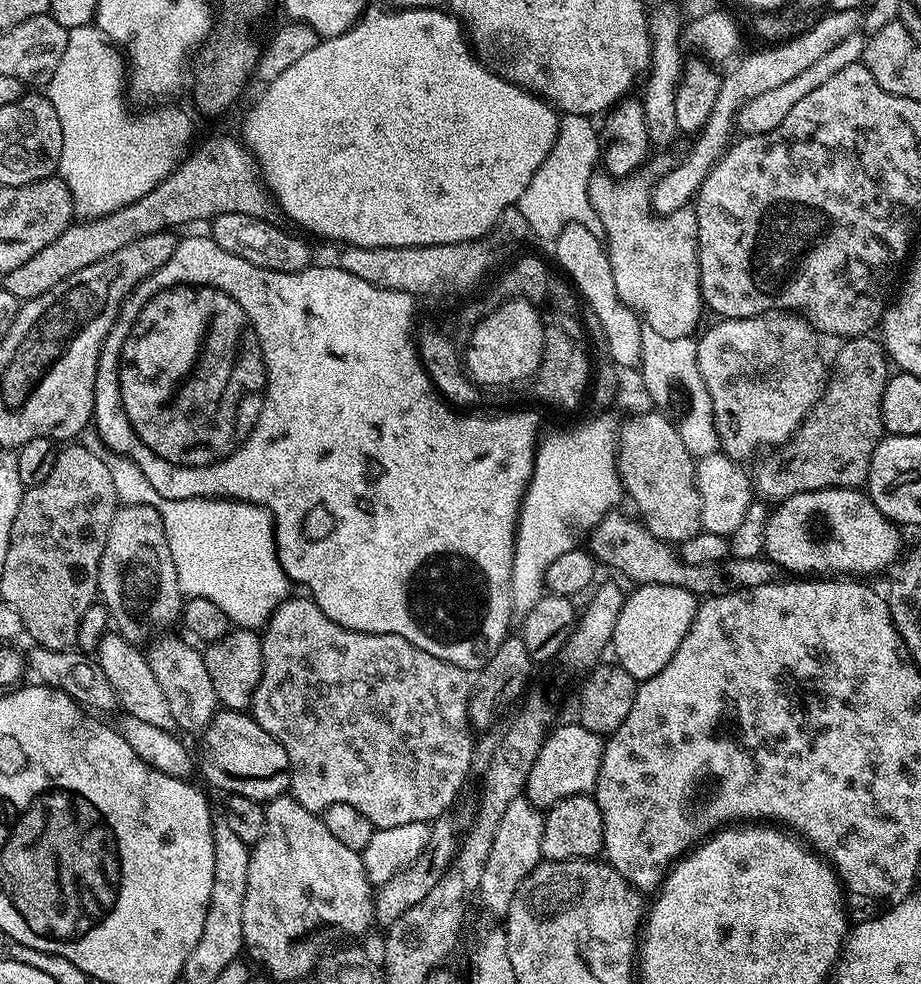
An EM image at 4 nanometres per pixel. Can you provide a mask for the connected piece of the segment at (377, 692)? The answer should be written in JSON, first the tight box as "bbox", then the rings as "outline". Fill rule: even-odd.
{"bbox":[250,595,474,829],"outline":[[[307,595],[295,596],[282,601],[276,607],[276,613],[269,618],[268,623],[262,629],[260,645],[264,669],[262,678],[252,695],[250,709],[250,715],[258,722],[258,726],[262,726],[262,730],[266,730],[266,734],[274,737],[286,750],[288,767],[292,773],[291,795],[295,796],[302,806],[306,806],[306,810],[317,814],[323,813],[325,808],[334,806],[338,802],[346,802],[362,810],[362,814],[371,818],[373,829],[400,827],[412,822],[439,821],[444,816],[443,812],[455,802],[460,787],[470,780],[470,756],[474,740],[472,736],[468,737],[468,732],[470,733],[468,723],[469,673],[442,658],[434,658],[434,654],[426,654],[426,650],[406,642],[406,638],[398,638],[394,634],[355,632],[346,626],[338,626],[338,622],[322,614],[315,600]]]}

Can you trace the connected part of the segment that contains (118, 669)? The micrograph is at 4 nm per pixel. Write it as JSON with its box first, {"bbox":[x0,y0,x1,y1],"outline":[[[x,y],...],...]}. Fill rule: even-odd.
{"bbox":[94,631,176,732],"outline":[[[109,631],[100,640],[94,656],[110,686],[116,692],[116,699],[123,706],[123,711],[134,718],[142,718],[142,722],[150,722],[150,726],[158,726],[162,730],[172,732],[176,728],[174,714],[170,714],[170,705],[166,703],[166,694],[162,694],[162,686],[158,686],[158,678],[154,678],[154,670],[150,670],[147,655],[136,649],[137,645],[119,632]]]}

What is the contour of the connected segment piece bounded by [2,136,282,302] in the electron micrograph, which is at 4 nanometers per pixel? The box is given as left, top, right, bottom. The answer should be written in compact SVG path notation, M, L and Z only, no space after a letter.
M212 136L209 140L198 144L185 155L184 159L177 164L174 171L162 183L154 186L154 190L150 190L150 194L146 194L138 202L125 208L115 209L108 216L88 218L69 224L67 230L58 234L58 238L54 238L54 242L50 242L50 246L38 250L38 254L34 254L34 258L30 258L28 261L22 262L22 266L18 266L18 270L10 270L10 274L3 276L2 286L4 289L10 294L14 294L17 302L33 300L46 294L46 290L54 290L54 286L58 286L58 282L70 278L70 274L114 254L114 250L122 250L122 246L143 236L175 229L175 224L192 224L195 220L211 222L222 214L250 214L250 218L262 218L271 224L281 223L280 205L273 200L272 193L268 191L260 171L256 167L256 160L237 137L235 140L232 136Z

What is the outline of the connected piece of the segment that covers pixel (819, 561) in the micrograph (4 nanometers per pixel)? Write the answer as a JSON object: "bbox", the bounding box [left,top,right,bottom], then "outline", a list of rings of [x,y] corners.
{"bbox":[763,488,901,578],"outline":[[[823,488],[813,492],[799,492],[789,496],[786,500],[779,501],[771,509],[766,534],[764,535],[763,555],[774,561],[777,569],[784,571],[785,568],[788,574],[855,574],[860,578],[868,578],[864,576],[870,575],[871,572],[880,572],[883,568],[888,568],[895,562],[896,555],[900,552],[900,532],[901,529],[893,524],[891,520],[887,520],[878,510],[878,506],[874,506],[874,502],[869,498],[867,491],[860,488]]]}

